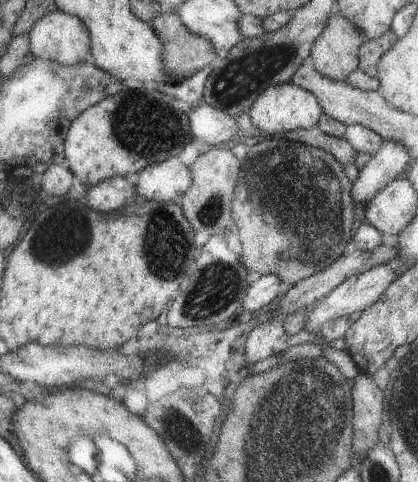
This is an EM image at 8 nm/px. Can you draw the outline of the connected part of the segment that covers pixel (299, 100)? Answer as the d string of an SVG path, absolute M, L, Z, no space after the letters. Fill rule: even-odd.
M292 82L280 83L266 88L248 109L251 121L262 134L278 134L298 129L309 129L321 119L323 113L318 99L307 90Z

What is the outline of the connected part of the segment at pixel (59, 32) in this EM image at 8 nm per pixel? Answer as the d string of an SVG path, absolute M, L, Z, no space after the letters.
M56 8L48 14L42 15L27 34L32 57L40 57L63 65L75 65L90 62L91 38L85 24L74 15L66 14Z

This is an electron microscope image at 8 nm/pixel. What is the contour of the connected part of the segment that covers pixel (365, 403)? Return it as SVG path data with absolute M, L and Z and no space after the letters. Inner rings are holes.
M359 372L351 388L353 400L353 450L365 454L378 441L382 412L386 408L387 391L383 391L372 375Z

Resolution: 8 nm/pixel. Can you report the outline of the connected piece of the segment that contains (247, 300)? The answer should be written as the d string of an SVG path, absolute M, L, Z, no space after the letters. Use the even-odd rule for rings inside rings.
M274 274L262 275L258 280L249 284L243 298L245 310L256 312L268 306L274 298L284 294L288 286Z

